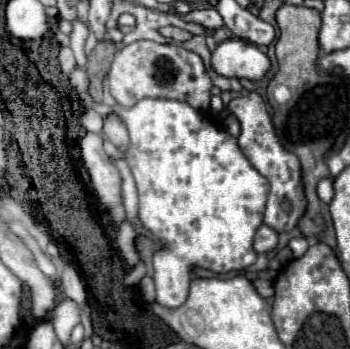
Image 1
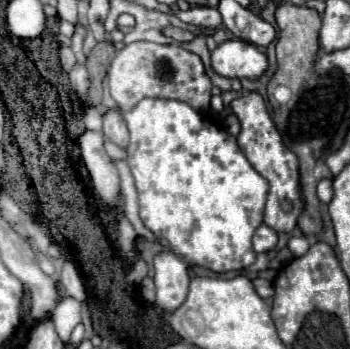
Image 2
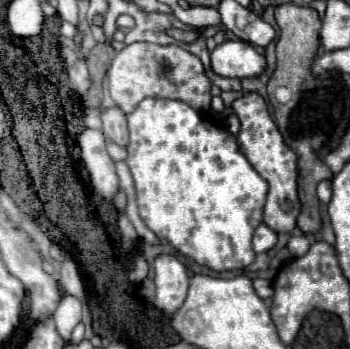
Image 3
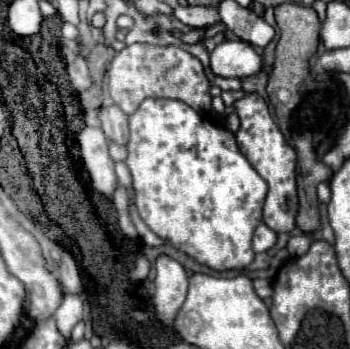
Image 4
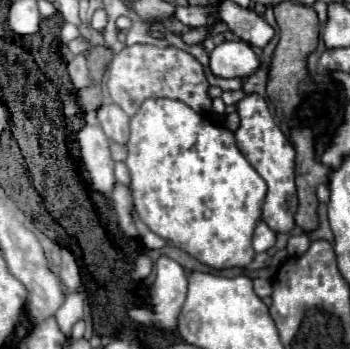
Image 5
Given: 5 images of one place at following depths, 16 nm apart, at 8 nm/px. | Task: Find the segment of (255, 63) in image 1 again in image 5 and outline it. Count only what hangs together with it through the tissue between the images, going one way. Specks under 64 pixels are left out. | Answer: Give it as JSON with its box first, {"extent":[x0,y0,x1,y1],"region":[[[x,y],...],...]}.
{"extent":[210,40,260,78],"region":[[[242,40],[222,42],[210,54],[210,70],[220,78],[246,78],[258,72],[260,56]]]}

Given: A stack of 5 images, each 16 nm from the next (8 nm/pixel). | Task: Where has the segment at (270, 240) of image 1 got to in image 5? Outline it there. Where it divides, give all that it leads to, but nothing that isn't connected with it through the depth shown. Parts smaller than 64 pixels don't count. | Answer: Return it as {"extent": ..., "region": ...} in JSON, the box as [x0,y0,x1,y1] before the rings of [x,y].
{"extent":[252,222,276,252],"region":[[[260,222],[254,230],[254,238],[252,238],[252,244],[254,244],[254,250],[256,252],[266,252],[268,248],[272,248],[276,242],[276,232],[270,230],[264,222]]]}

